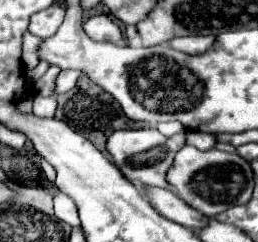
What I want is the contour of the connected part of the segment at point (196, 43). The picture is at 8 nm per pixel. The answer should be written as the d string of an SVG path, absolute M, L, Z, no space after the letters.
M189 36L189 38L173 38L169 46L185 54L203 54L213 46L213 42L215 38L209 38L209 36Z

